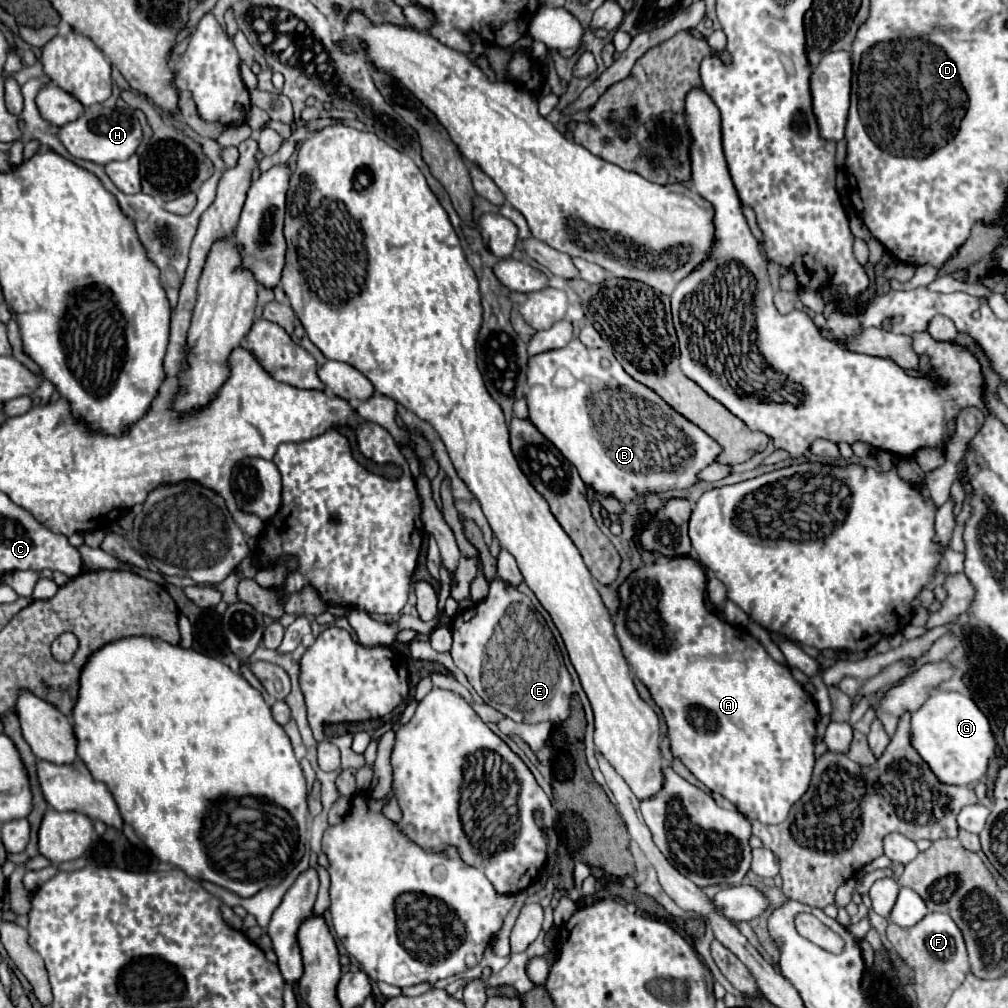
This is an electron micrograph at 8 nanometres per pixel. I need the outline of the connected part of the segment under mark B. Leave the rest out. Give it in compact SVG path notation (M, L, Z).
M577 338L571 340L565 348L559 348L559 350L547 350L547 352L541 352L537 356L531 356L527 360L527 386L529 386L529 392L525 396L527 400L527 406L529 406L529 420L531 424L549 440L553 442L553 446L577 468L581 480L591 486L593 490L597 492L603 492L603 494L613 494L617 500L625 502L625 500L633 500L637 494L643 494L643 492L663 492L663 490L671 490L671 488L689 488L691 484L697 482L697 472L705 466L709 466L711 462L715 462L717 454L721 452L719 444L709 438L699 426L691 424L689 420L685 420L681 414L677 414L669 404L665 404L653 390L649 390L647 386L635 382L631 376L627 376L621 366L617 362L611 362L607 368L603 368L601 360L607 358L607 352L605 350L599 350L599 348L585 348Z

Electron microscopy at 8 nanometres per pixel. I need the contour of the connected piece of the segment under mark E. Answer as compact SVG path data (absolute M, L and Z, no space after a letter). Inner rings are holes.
M491 582L489 594L483 602L459 614L453 622L453 648L451 656L459 670L465 672L469 684L485 700L507 718L515 722L563 722L569 716L569 696L571 696L571 676L563 664L561 652L557 652L555 642L543 634L541 616L537 614L531 600L507 582Z

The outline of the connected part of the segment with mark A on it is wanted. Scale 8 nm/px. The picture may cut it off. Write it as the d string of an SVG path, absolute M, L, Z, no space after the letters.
M677 556L667 562L653 562L653 564L643 564L635 572L631 572L625 582L617 588L619 594L619 610L611 618L615 624L615 634L619 638L621 650L625 660L629 662L633 676L637 676L653 696L655 704L661 708L665 722L667 722L667 738L671 744L671 754L681 760L691 774L703 782L709 790L715 794L721 794L727 798L743 816L749 820L759 820L763 824L781 824L785 816L789 814L789 808L807 792L809 782L811 782L811 772L815 764L813 748L815 748L815 718L817 718L817 706L813 698L803 690L803 686L791 676L789 666L775 662L765 648L743 628L735 628L723 620L719 620L715 614L707 610L707 620L705 620L705 570L701 564L689 556Z

